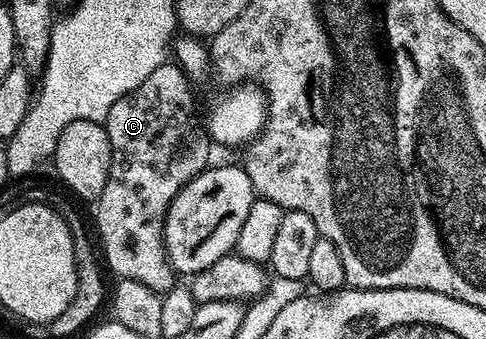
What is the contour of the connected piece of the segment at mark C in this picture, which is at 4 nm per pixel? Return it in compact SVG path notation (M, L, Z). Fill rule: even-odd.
M164 62L156 70L152 70L136 90L114 102L108 110L108 118L104 121L108 142L112 146L112 162L108 170L108 182L98 195L98 209L94 212L94 220L98 223L98 236L102 239L100 252L104 257L105 267L110 267L115 272L115 277L144 282L148 290L159 294L165 294L176 284L176 273L166 256L166 241L162 238L162 228L166 225L166 211L170 209L170 204L176 198L176 194L180 194L183 186L205 172L211 163L212 141L200 120L194 117L194 96L191 87L193 85L189 77L177 63Z

